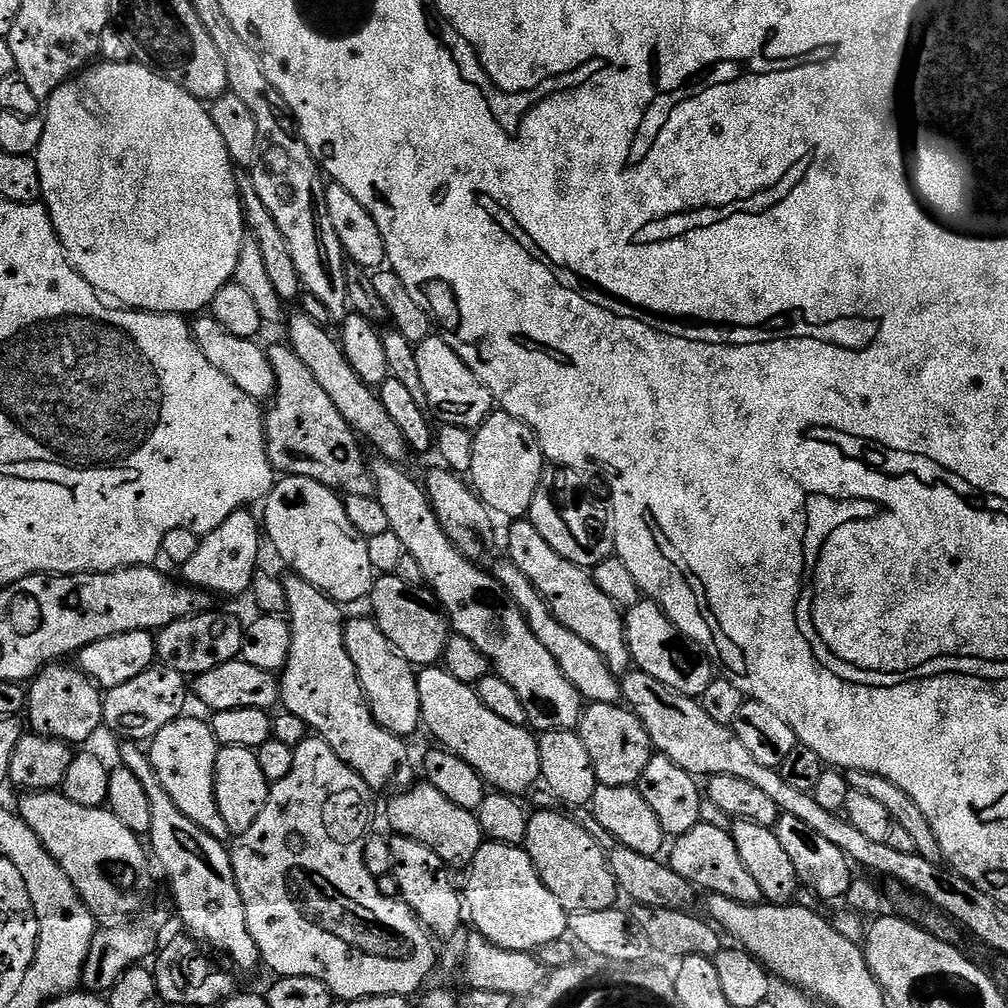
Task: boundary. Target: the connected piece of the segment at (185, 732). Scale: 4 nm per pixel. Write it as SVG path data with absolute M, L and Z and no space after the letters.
M185 714L180 719L162 726L162 730L158 730L158 734L153 736L150 741L152 765L166 794L170 794L170 798L174 798L174 806L178 806L178 810L182 810L182 814L186 814L186 818L190 818L190 822L202 826L202 830L206 830L206 834L210 834L215 840L227 841L230 833L226 821L222 818L222 810L218 810L218 802L214 794L214 766L220 750L221 745L216 743L211 723L207 719L195 720L191 714Z

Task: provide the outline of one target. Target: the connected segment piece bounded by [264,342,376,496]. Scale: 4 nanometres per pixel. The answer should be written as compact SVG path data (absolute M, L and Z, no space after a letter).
M287 343L267 349L270 366L274 366L276 391L266 408L264 439L268 441L268 457L277 473L314 478L337 494L371 496L376 491L369 461L364 461L362 441L342 414L330 402L326 390L318 386L318 378L310 374Z

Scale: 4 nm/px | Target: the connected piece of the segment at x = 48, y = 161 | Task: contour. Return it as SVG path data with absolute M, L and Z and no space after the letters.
M96 62L83 69L79 74L67 80L46 101L43 113L44 129L42 142L34 157L41 179L42 203L47 208L54 230L64 247L74 271L82 274L86 282L97 293L113 296L117 305L138 312L171 312L173 314L200 314L211 305L212 299L222 290L222 286L233 283L238 273L238 258L246 243L246 225L244 223L244 202L241 185L236 185L236 172L226 142L214 126L214 118L206 107L205 101L194 98L182 86L170 82L158 72L142 64L109 64Z

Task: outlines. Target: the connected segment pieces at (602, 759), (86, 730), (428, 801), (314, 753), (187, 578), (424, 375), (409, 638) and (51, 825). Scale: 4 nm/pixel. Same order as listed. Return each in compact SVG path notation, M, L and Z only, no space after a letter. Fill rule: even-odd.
M588 704L581 711L578 734L594 762L597 785L626 786L639 785L646 762L654 755L652 739L646 734L646 726L633 714L631 708L620 704Z
M67 663L45 664L38 675L32 677L26 688L26 717L33 733L65 740L73 746L87 744L90 734L103 725L104 698L101 689L79 667L67 668Z
M419 782L413 788L400 792L388 804L388 824L397 836L409 836L422 846L434 850L438 858L444 860L445 865L471 865L473 858L478 854L481 844L486 837L476 821L475 812L462 810L462 806L454 806L446 794L434 790L434 786L427 782Z
M309 738L303 740L295 750L294 766L290 769L290 774L286 774L286 778L282 778L282 782L269 787L268 801L262 814L258 814L258 819L255 820L254 826L250 826L250 830L235 837L234 843L236 845L231 845L230 848L234 878L238 890L242 894L242 902L246 910L246 926L258 946L263 967L265 969L268 967L270 971L276 972L272 974L277 977L318 978L318 982L322 982L328 987L337 1001L347 1002L371 996L415 997L415 992L419 993L425 987L423 984L431 978L432 971L436 968L437 941L432 933L424 927L424 923L416 917L411 906L405 900L384 897L382 890L378 890L376 877L370 874L370 870L366 870L363 847L364 840L370 834L368 823L372 820L374 793L349 764L342 762L342 758L338 758L338 754L334 754L334 750L326 741L319 738Z
M241 510L230 514L230 518L226 518L226 522L218 526L218 530L201 539L198 550L194 550L194 558L182 565L182 580L185 585L215 594L217 597L226 596L225 598L240 596L251 589L252 578L258 568L256 563L260 560L262 524L250 513L251 511Z
M443 335L427 336L416 345L416 357L418 374L422 378L422 390L426 390L427 411L433 417L436 415L441 425L449 424L475 430L492 415L494 401L490 390L470 370L470 366L466 366L466 362L458 358L456 349L445 342Z
M384 574L373 583L370 593L376 625L386 638L413 666L436 666L441 663L450 635L448 617L436 595L427 587L406 582L401 576Z
M53 790L51 792L25 791L21 796L24 797L20 800L20 808L18 807L19 816L24 819L26 826L30 826L30 830L34 830L34 834L38 834L42 846L46 846L46 850L54 858L54 862L58 862L58 866L62 866L66 878L70 878L70 882L74 882L74 890L78 890L82 902L92 911L93 916L97 918L103 918L103 916L132 918L137 914L143 913L140 911L143 910L144 899L148 896L148 860L150 864L150 856L146 851L145 845L144 848L140 845L141 837L137 833L131 832L126 826L122 826L122 822L118 822L118 818L114 818L114 814L109 812L107 807L91 808L90 806L78 806L78 802L70 802L70 798L66 798L63 791L60 790Z

